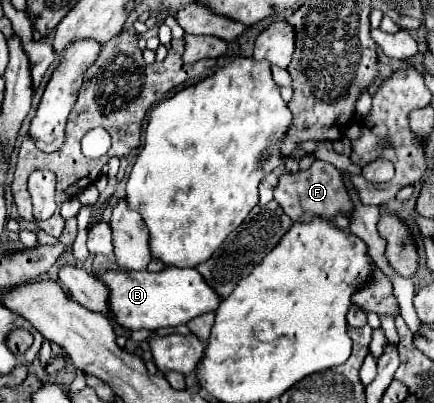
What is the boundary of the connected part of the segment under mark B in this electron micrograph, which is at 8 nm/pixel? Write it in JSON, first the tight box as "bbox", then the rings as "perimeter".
{"bbox":[101,268,219,330],"perimeter":[[[165,268],[161,272],[103,272],[101,282],[105,282],[111,290],[111,312],[117,322],[127,330],[159,330],[169,326],[187,324],[195,316],[203,316],[207,312],[215,312],[219,306],[219,298],[195,268]]]}

